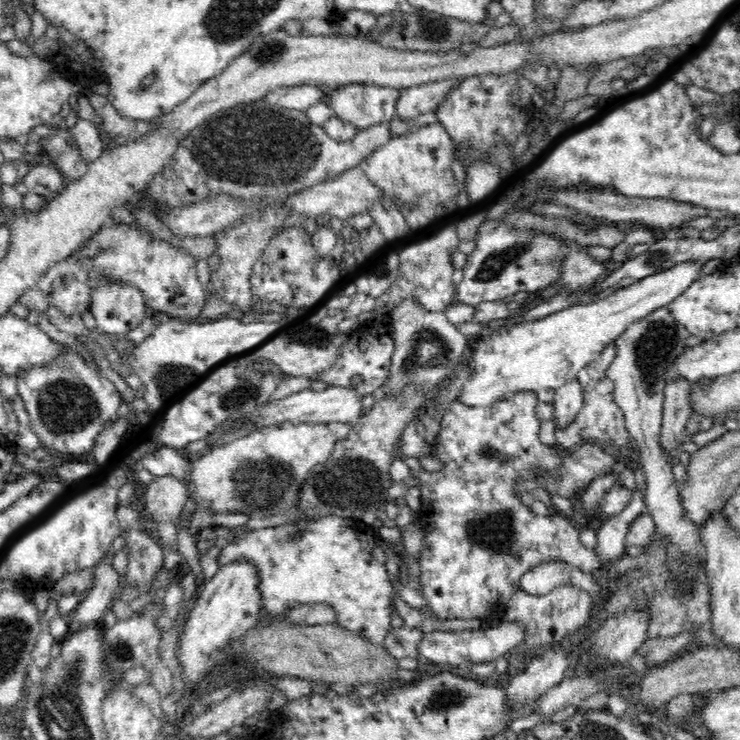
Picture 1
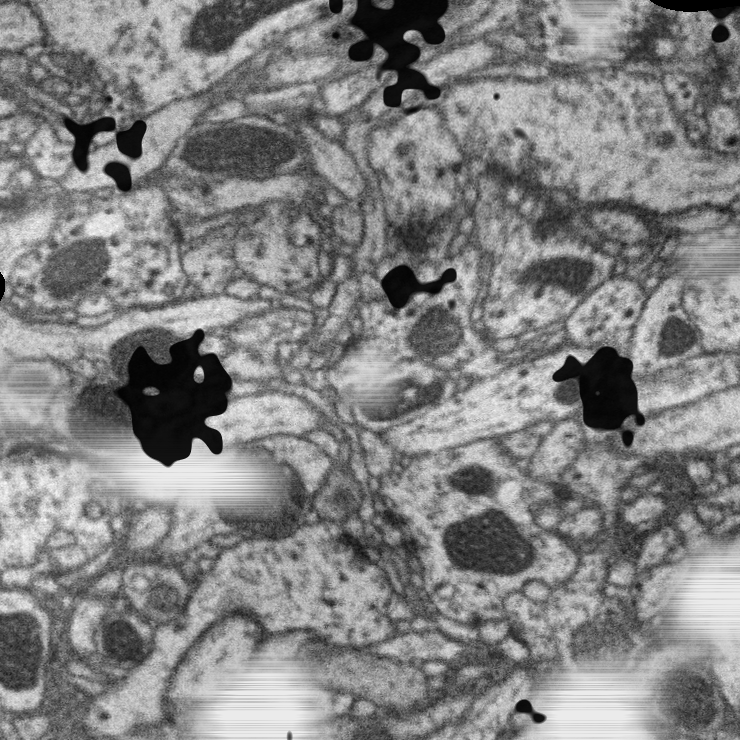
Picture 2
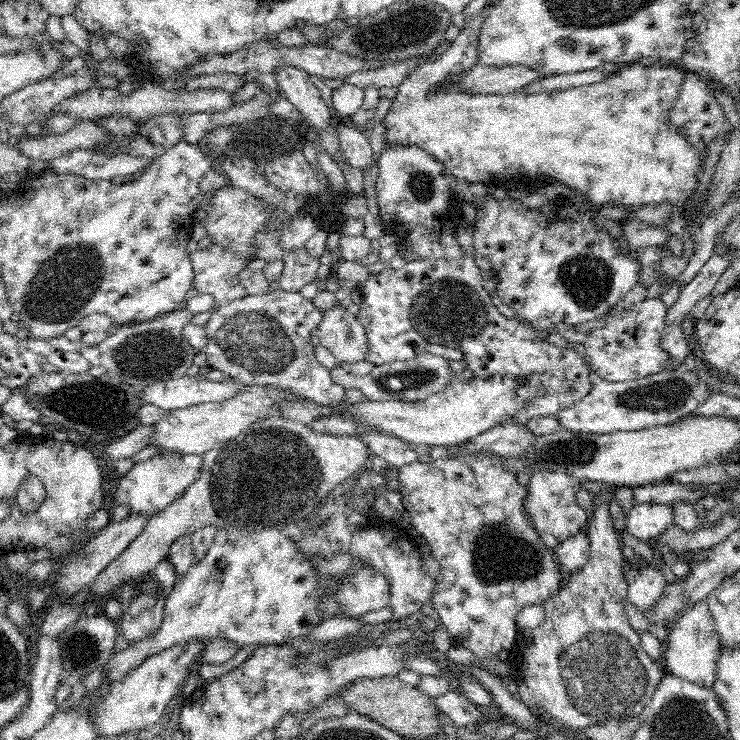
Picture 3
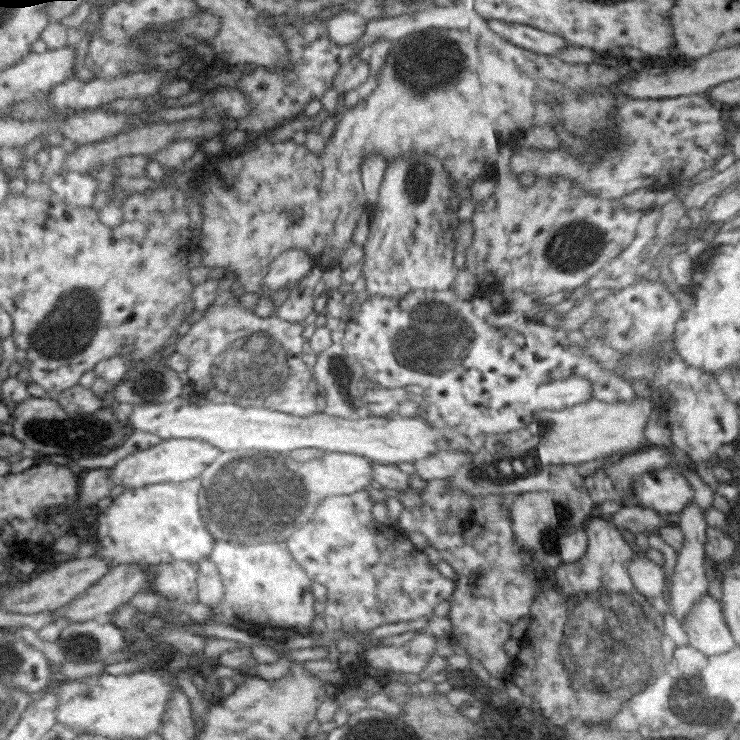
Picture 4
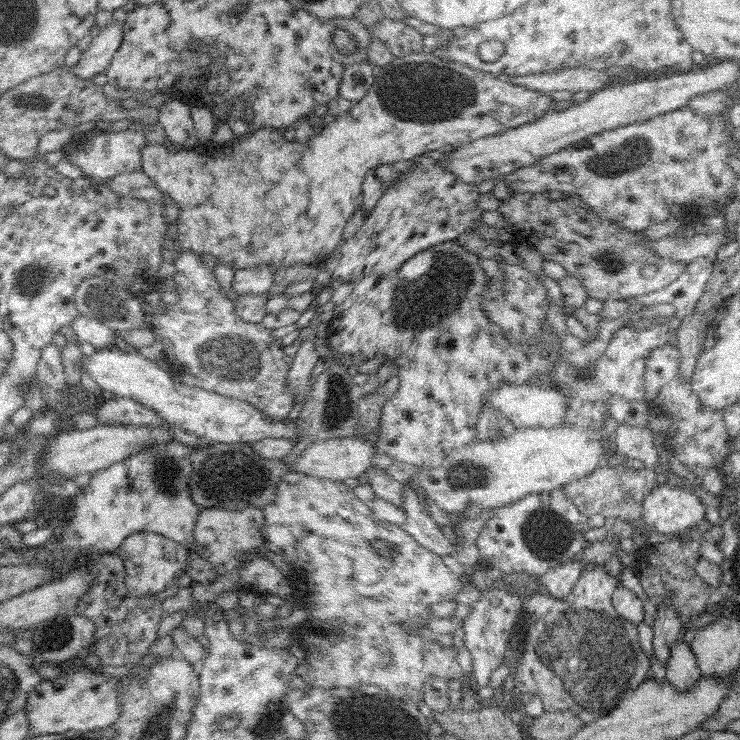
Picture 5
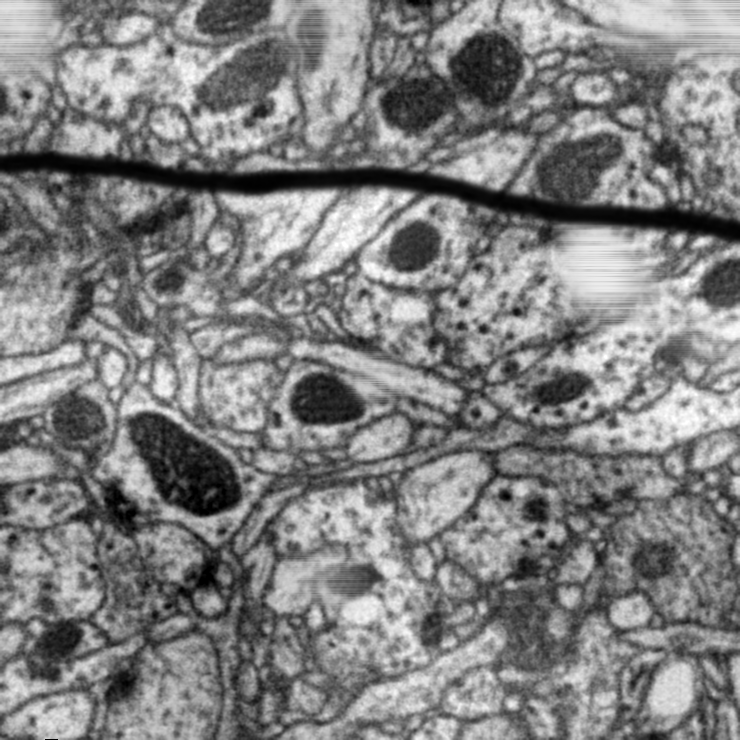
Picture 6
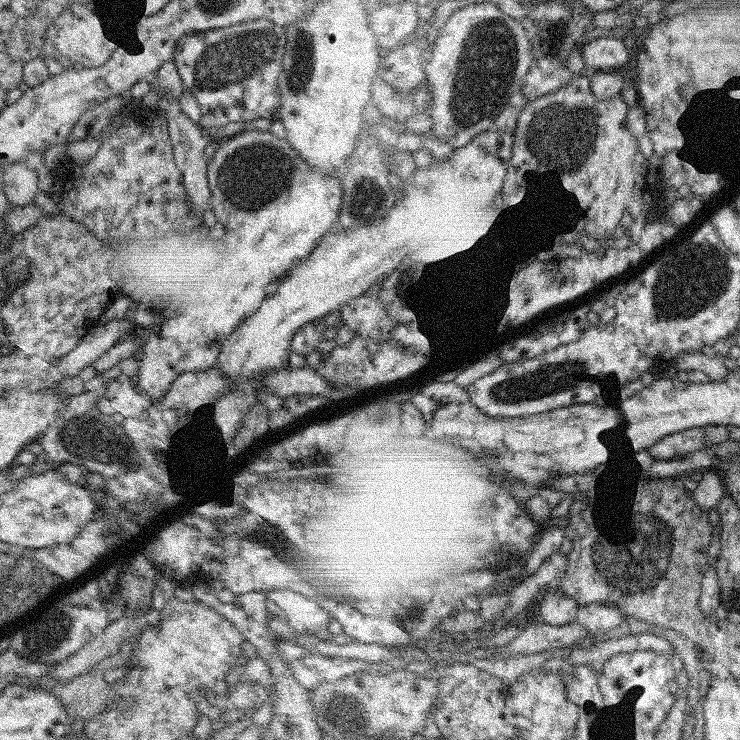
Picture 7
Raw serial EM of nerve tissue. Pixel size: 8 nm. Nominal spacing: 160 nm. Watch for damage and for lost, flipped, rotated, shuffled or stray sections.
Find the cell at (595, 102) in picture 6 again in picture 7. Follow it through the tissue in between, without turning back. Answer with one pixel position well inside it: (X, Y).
(604, 53)

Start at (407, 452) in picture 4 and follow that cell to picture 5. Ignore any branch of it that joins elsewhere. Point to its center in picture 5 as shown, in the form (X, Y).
(220, 420)

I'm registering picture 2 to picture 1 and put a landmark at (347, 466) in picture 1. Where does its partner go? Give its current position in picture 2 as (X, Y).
(337, 481)

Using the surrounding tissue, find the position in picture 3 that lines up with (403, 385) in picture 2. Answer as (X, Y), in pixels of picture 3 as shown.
(428, 365)

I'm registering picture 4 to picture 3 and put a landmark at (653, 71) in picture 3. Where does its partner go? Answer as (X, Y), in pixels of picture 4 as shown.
(635, 65)

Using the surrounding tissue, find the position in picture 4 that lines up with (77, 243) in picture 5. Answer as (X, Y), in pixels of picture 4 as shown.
(95, 298)

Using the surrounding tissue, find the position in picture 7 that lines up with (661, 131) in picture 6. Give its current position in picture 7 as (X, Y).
(650, 94)

